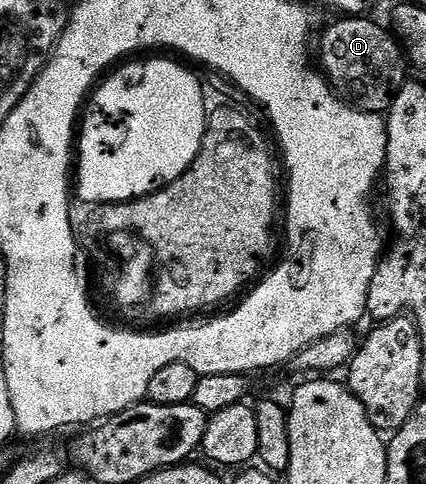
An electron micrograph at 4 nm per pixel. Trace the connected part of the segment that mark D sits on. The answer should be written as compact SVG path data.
M369 17L338 19L324 31L319 47L317 43L320 70L340 96L356 101L362 110L375 114L389 111L395 95L408 78L409 65L402 47L386 26L381 27Z

